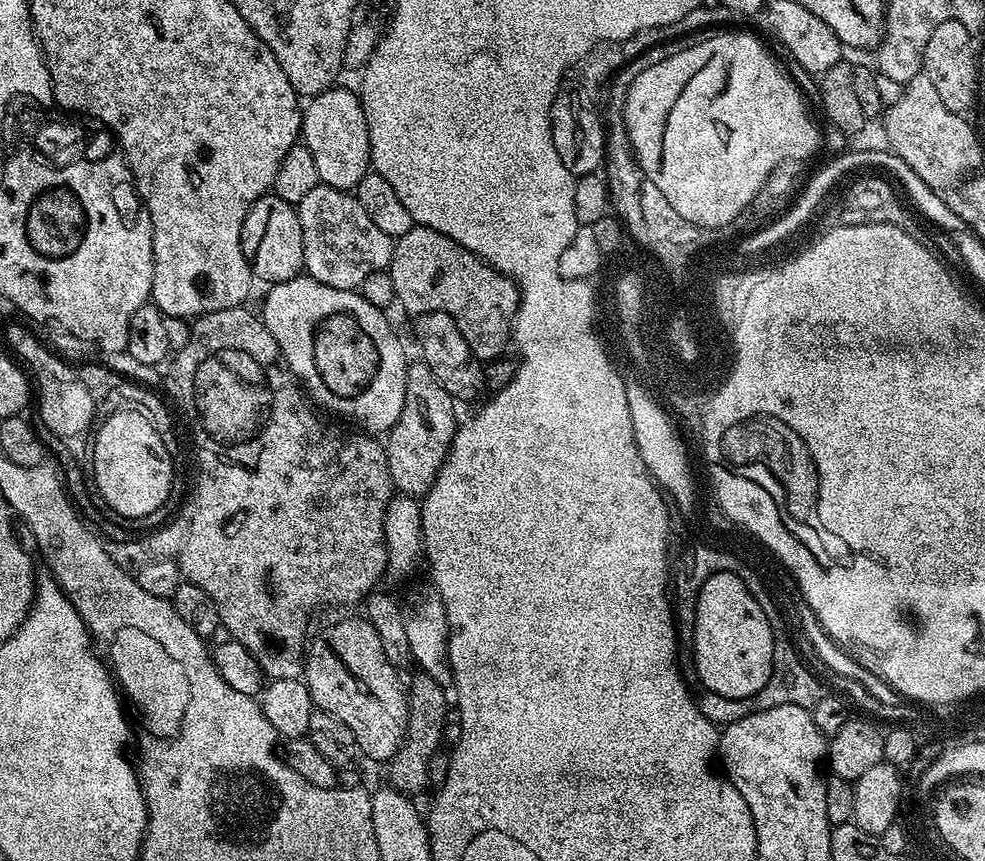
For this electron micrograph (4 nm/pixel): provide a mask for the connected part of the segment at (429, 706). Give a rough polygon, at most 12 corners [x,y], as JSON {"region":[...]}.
{"region":[[425,674],[407,685],[408,733],[387,765],[405,794],[428,784],[449,693]]}

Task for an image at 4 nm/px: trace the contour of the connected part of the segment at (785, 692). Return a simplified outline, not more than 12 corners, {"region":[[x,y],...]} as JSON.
{"region":[[765,614],[774,638],[771,676],[746,699],[701,691],[699,712],[727,726],[773,709],[811,710],[826,695],[784,635]]}

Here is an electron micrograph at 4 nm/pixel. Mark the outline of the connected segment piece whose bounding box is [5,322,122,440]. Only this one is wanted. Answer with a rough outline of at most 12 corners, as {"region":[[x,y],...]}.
{"region":[[5,327],[38,392],[39,425],[60,440],[87,430],[122,381],[73,367],[30,329]]}

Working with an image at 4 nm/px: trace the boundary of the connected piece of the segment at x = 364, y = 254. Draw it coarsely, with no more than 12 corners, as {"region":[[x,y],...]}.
{"region":[[320,185],[296,206],[305,273],[359,289],[393,237],[355,195]]}

